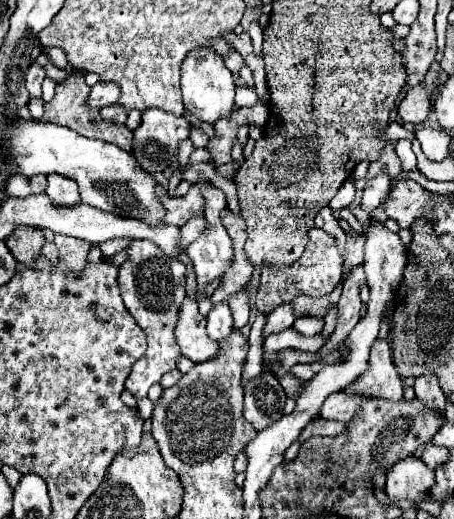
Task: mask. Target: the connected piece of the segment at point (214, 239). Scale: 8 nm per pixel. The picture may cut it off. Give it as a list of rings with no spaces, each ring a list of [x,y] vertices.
[[[199,181],[199,185],[203,185],[203,197],[207,197],[207,209],[205,209],[205,229],[203,231],[209,231],[209,233],[201,233],[189,247],[187,247],[187,255],[189,259],[193,261],[193,267],[195,267],[195,275],[197,275],[197,283],[199,283],[199,301],[205,299],[205,285],[211,283],[213,279],[219,279],[223,277],[223,273],[229,269],[231,261],[233,261],[233,243],[231,243],[231,237],[227,235],[223,223],[221,223],[221,211],[227,207],[227,201],[225,201],[225,193],[215,189],[211,183],[207,181]]]

